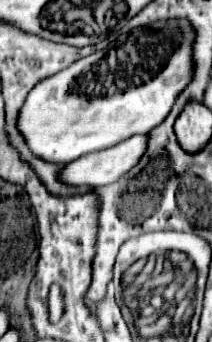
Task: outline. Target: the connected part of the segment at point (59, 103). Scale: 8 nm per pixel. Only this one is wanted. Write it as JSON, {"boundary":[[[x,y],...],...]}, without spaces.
{"boundary":[[[184,19],[156,21],[148,27],[138,27],[130,33],[122,33],[106,49],[96,51],[72,63],[64,71],[58,71],[56,75],[50,75],[36,83],[20,107],[16,129],[24,137],[34,157],[56,165],[70,163],[72,159],[78,159],[86,153],[108,149],[132,135],[146,135],[166,119],[170,107],[176,101],[176,95],[192,79],[192,41],[194,31]]]}

